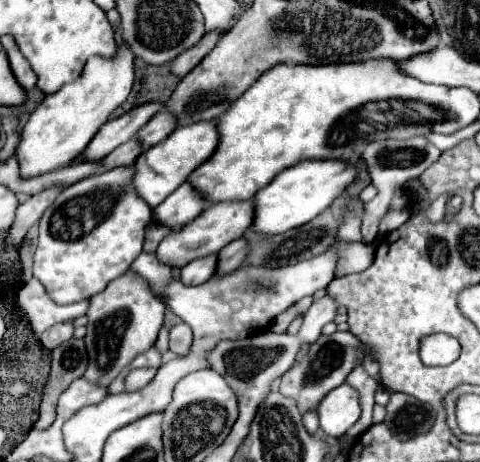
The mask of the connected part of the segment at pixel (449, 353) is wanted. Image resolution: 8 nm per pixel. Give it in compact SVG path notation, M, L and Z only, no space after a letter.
M445 333L429 335L421 343L421 361L425 365L445 365L457 359L461 347L455 337Z

